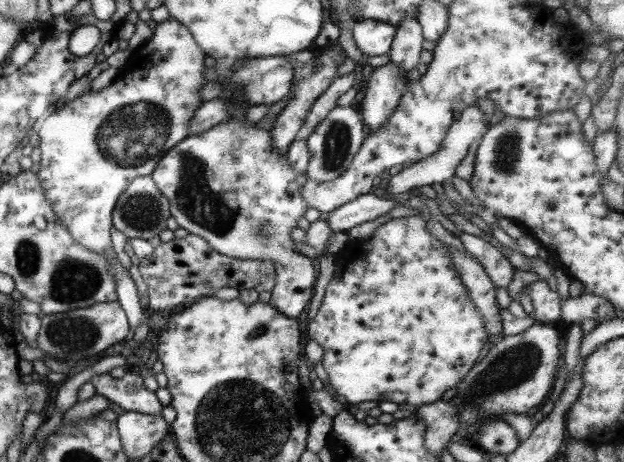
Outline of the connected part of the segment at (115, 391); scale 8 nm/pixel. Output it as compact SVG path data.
M127 371L116 379L109 374L99 373L89 381L96 394L105 397L110 403L118 405L124 411L137 411L143 414L160 414L162 405L155 392L142 386L142 378Z

